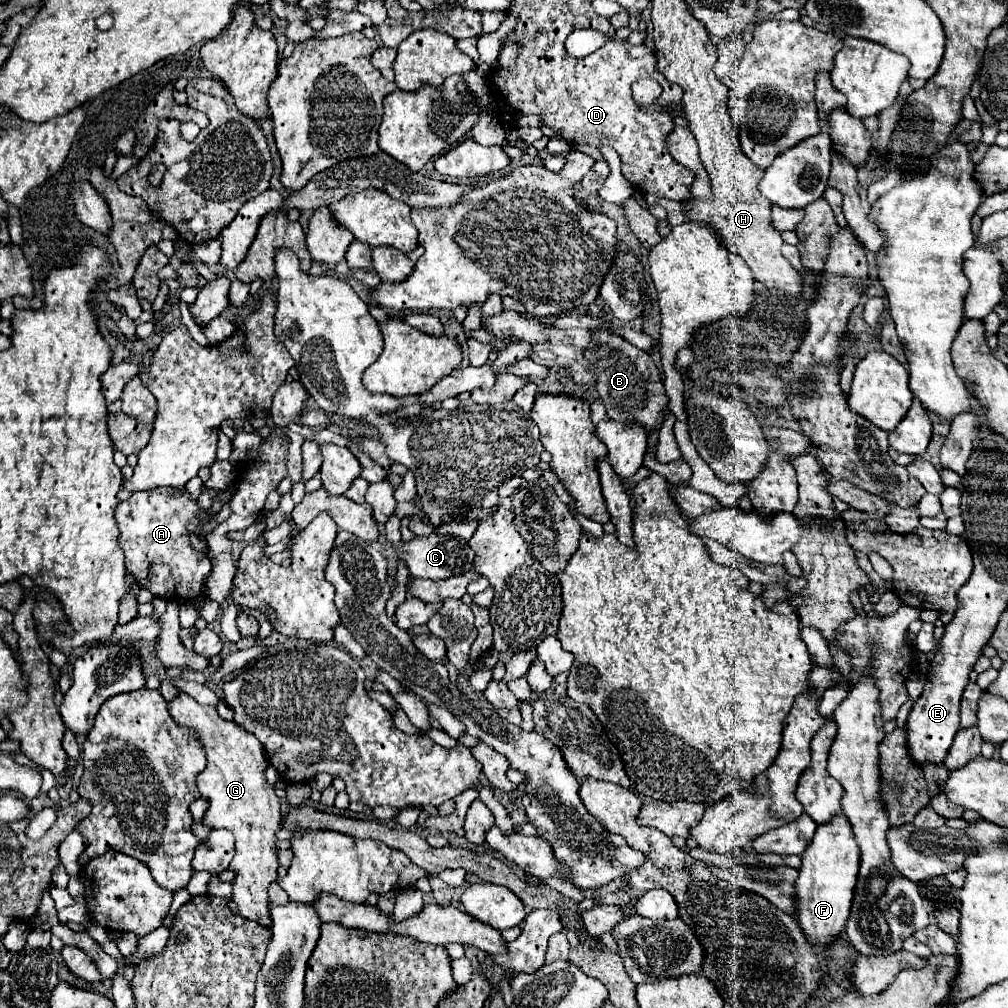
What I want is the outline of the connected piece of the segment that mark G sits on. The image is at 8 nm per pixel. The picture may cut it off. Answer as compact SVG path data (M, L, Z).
M180 693L180 697L170 701L168 705L178 725L192 727L206 747L208 765L198 775L198 791L200 795L208 797L208 811L202 823L210 829L228 829L234 835L236 851L230 869L236 873L236 879L232 883L232 899L236 901L242 917L270 929L270 907L266 889L278 879L276 831L282 829L282 815L274 787L268 785L264 779L268 761L262 743L252 733L246 733L240 725L224 721L214 707L200 705L186 693Z

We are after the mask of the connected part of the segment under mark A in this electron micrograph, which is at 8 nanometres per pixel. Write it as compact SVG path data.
M172 489L140 491L118 505L116 521L120 527L120 545L126 553L126 567L140 587L180 605L188 605L194 597L200 597L212 563L206 553L194 551L188 541L186 523L198 515L202 517L202 523L208 521L206 511L200 511L196 501L190 501L188 491L182 491L180 495L172 495Z

